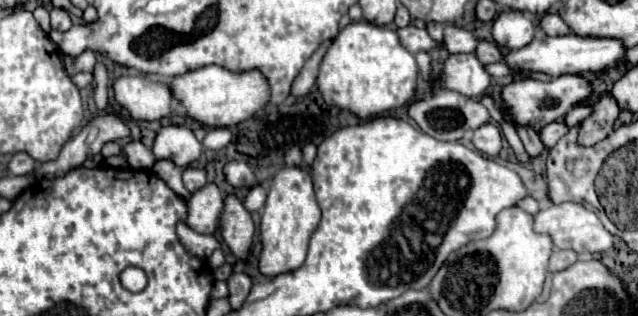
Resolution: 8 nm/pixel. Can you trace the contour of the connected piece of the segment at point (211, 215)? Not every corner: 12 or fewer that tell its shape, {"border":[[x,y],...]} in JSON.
{"border":[[206,184],[188,200],[186,226],[214,234],[224,206],[216,184]]}

